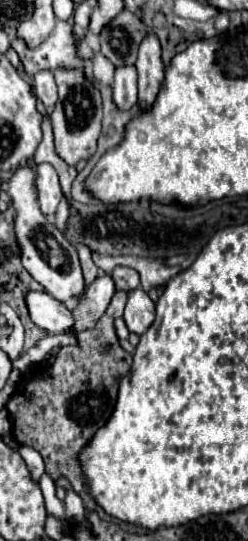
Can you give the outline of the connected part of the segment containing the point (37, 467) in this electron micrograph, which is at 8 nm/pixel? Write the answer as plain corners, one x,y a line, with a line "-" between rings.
21,446
19,453
24,459
28,467
28,471
30,471
32,481
34,481
34,483
38,483
38,481
40,481
40,477
42,477
42,473
44,473
44,461
42,461
40,453
38,453
38,451
34,451
32,447
28,446

